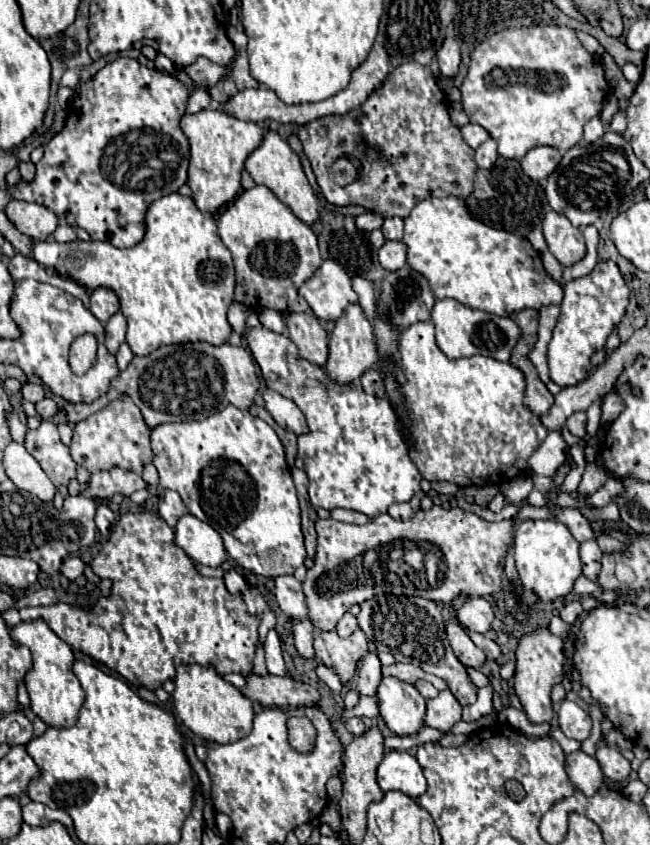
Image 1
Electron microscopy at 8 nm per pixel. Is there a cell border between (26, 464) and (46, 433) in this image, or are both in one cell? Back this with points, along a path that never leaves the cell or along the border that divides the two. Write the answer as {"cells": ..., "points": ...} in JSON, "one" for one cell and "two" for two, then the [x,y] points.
{"cells":"two","points":[[25,444],[28,453],[36,458],[48,479],[57,486]]}

